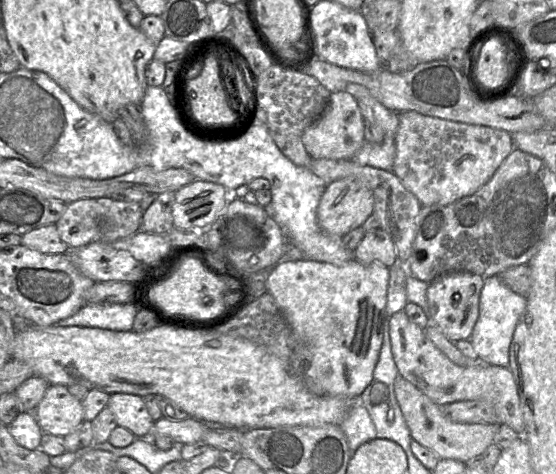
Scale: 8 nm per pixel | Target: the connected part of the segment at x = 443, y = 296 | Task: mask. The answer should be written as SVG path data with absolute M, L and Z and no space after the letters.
M469 272L445 274L430 282L427 288L428 318L444 335L456 342L469 339L479 316L479 299L485 278Z

